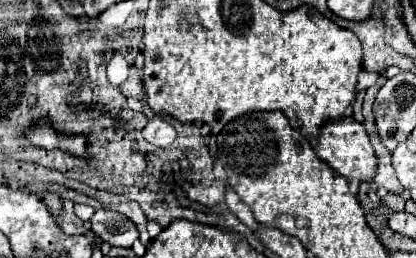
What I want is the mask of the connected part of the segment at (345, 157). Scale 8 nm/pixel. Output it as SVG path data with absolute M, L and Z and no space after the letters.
M342 118L342 120L334 120L328 122L326 126L322 126L320 136L318 136L318 146L316 146L316 154L320 160L328 162L328 166L332 170L336 170L336 174L344 176L346 180L358 180L358 182L370 182L376 176L376 154L374 148L368 140L368 134L364 130L364 124L356 122L354 118Z

